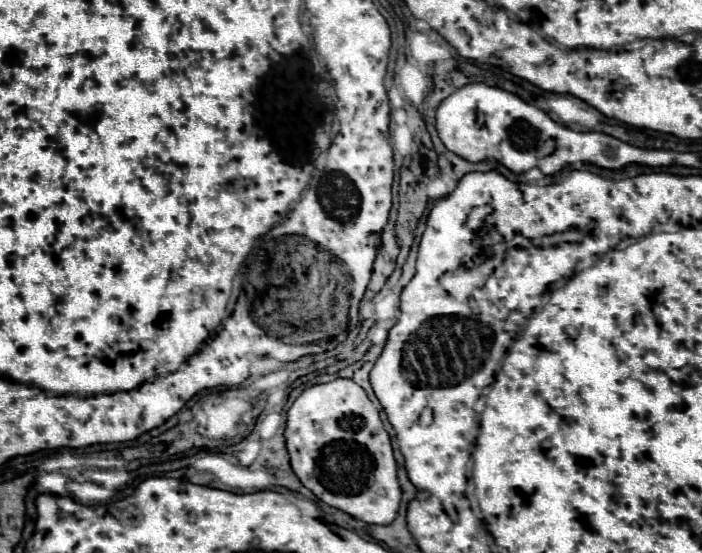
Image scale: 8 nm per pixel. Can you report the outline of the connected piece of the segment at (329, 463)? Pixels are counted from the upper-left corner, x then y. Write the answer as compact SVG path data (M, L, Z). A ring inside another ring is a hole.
M352 379L314 385L288 409L286 449L304 487L322 503L370 525L390 525L400 505L400 483L390 437L366 391Z

